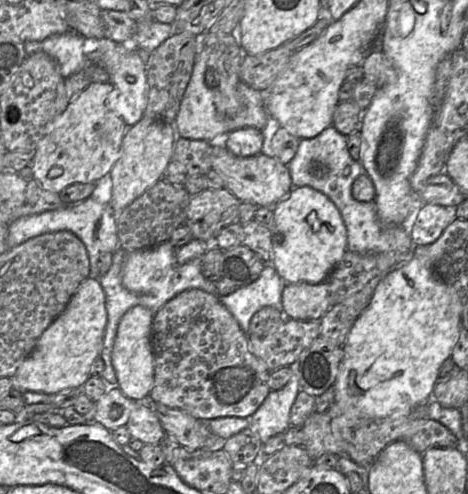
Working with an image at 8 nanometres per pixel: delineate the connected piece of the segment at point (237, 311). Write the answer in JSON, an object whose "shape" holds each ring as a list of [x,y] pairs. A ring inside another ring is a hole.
{"shape":[[[266,264],[257,280],[219,299],[248,336],[251,318],[261,308],[271,306],[283,314],[281,295],[285,285],[274,267]]]}

